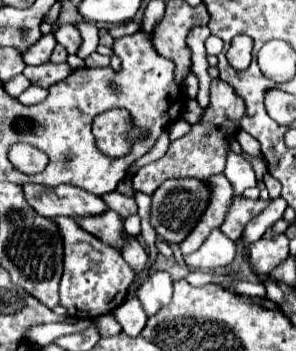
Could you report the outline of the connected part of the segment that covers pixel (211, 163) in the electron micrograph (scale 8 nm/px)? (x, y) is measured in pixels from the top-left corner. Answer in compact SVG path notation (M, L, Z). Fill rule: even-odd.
M213 79L213 83L211 83L211 103L205 109L203 121L199 125L193 125L191 131L185 137L181 137L177 141L171 141L167 153L161 159L141 167L133 175L133 187L147 193L147 195L153 195L153 191L165 179L171 179L171 177L207 179L215 173L221 173L225 169L225 151L227 151L227 145L229 145L229 137L239 131L239 119L243 117L243 111L245 111L243 99L239 99L239 95L235 95L233 87L225 81L221 81L221 79Z

